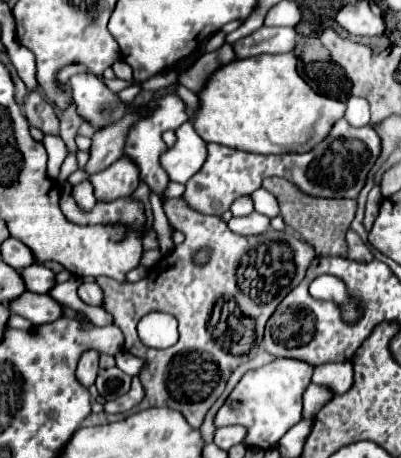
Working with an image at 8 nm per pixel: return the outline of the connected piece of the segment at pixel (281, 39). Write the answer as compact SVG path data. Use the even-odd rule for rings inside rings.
M261 27L233 43L237 59L261 55L261 53L289 53L295 49L297 33L293 27Z

